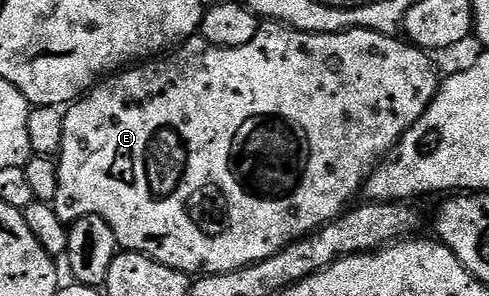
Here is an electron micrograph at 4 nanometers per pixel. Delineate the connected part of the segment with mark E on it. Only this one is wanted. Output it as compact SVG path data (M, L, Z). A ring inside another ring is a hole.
M266 22L259 27L256 38L244 46L221 48L195 34L161 58L150 58L137 66L107 75L65 109L62 150L56 156L58 185L52 195L56 214L67 226L81 216L104 218L116 234L119 249L143 252L161 264L198 276L249 268L251 264L282 251L295 240L309 237L351 207L350 199L361 190L362 184L364 188L383 157L422 117L438 93L440 76L434 73L434 64L426 57L429 55L405 39L394 39L398 38L367 28L352 28L345 32L302 32L281 22Z

